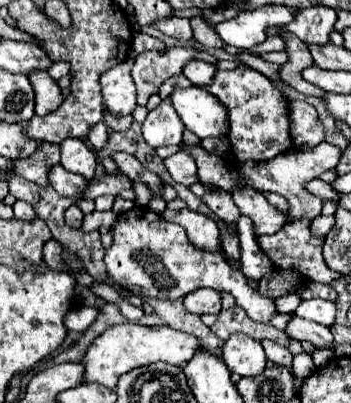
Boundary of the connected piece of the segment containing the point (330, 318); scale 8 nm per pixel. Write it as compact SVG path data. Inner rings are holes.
M305 299L297 307L295 315L331 327L335 323L335 303L325 299Z

